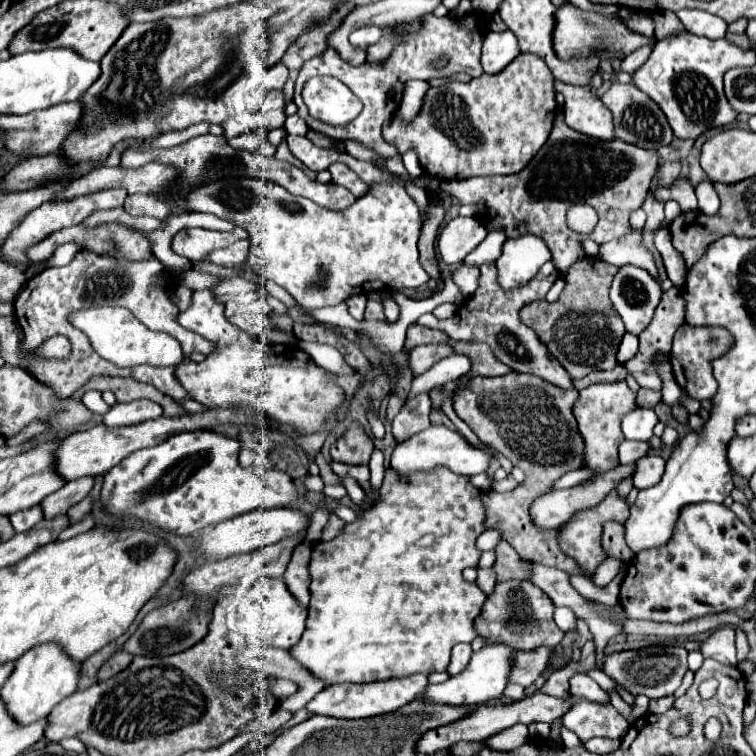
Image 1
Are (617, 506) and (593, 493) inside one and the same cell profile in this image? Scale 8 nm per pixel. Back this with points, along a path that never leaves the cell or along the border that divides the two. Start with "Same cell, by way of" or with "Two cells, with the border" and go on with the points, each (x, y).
Two cells, with the border (558, 530), (561, 525), (565, 524), (565, 521), (571, 518), (573, 513), (581, 509), (593, 508), (613, 489), (616, 489)

